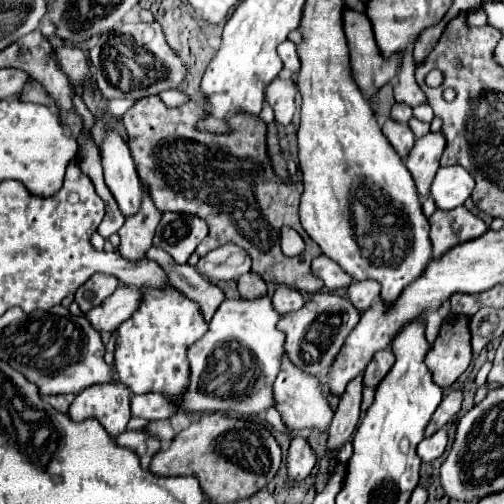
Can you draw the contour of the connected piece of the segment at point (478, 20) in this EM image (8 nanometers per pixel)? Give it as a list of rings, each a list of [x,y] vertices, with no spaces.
[[[480,7],[467,14],[467,23],[469,26],[484,26],[487,24],[485,11]]]

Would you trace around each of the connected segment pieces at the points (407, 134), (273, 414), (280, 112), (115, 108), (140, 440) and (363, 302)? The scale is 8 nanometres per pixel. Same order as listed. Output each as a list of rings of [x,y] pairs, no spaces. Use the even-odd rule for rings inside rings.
[[[388,118],[382,126],[384,136],[388,138],[388,142],[394,146],[394,150],[398,152],[398,156],[402,160],[406,160],[406,156],[410,154],[410,148],[414,146],[414,134],[410,132],[410,126],[406,122],[396,122],[392,118]]]
[[[272,408],[270,412],[266,412],[266,422],[268,422],[274,430],[278,430],[278,432],[288,432],[286,426],[284,426],[284,420],[282,420],[280,412],[276,412],[276,408]]]
[[[276,78],[266,88],[266,102],[276,112],[276,122],[290,124],[296,112],[296,84],[292,80]]]
[[[117,99],[113,100],[109,103],[107,109],[105,110],[105,114],[110,114],[113,116],[120,117],[122,116],[128,109],[133,106],[138,100],[136,99]]]
[[[138,430],[138,432],[124,432],[122,436],[118,436],[118,440],[116,440],[120,446],[124,446],[124,448],[130,448],[130,450],[134,450],[138,456],[144,456],[144,454],[154,454],[154,452],[158,452],[160,450],[160,442],[158,440],[154,440],[154,438],[150,438],[150,436],[146,436],[146,432],[142,432],[142,430]]]
[[[362,280],[352,282],[348,288],[348,298],[358,310],[366,310],[372,306],[372,302],[380,296],[380,284],[374,280]]]

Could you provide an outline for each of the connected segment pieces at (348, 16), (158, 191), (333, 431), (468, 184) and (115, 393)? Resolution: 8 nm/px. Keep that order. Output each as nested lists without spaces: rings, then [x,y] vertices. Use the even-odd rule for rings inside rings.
[[[346,10],[344,12],[344,32],[346,32],[348,48],[350,48],[352,76],[354,76],[356,84],[360,86],[360,90],[364,92],[364,96],[370,100],[386,82],[390,82],[396,76],[398,64],[400,64],[400,56],[398,54],[394,54],[390,58],[382,56],[382,52],[378,50],[378,44],[374,40],[374,34],[372,34],[372,24],[370,24],[366,14],[360,14],[360,12],[354,12],[354,10]]]
[[[152,96],[142,98],[122,116],[122,124],[130,136],[128,146],[138,164],[138,176],[146,184],[154,204],[162,212],[188,212],[208,222],[210,234],[196,248],[198,256],[232,242],[250,254],[252,272],[266,284],[286,284],[306,294],[318,292],[324,284],[310,272],[310,260],[320,256],[322,250],[310,240],[298,220],[302,184],[284,182],[274,172],[266,148],[266,122],[260,116],[238,114],[230,120],[232,132],[216,136],[196,130],[202,114],[204,108],[196,104],[168,108],[158,96]],[[282,226],[294,228],[304,238],[306,248],[300,256],[288,258],[282,254],[278,244]]]
[[[362,374],[350,380],[344,394],[340,396],[340,404],[334,412],[330,430],[328,430],[328,448],[338,450],[344,442],[348,442],[356,430],[360,418],[360,404],[362,404]]]
[[[446,166],[436,172],[432,182],[432,198],[440,210],[462,206],[474,190],[474,178],[462,166]]]
[[[122,382],[96,384],[82,390],[74,404],[70,406],[68,416],[74,422],[84,422],[96,418],[102,428],[116,438],[128,426],[130,416],[130,390]]]

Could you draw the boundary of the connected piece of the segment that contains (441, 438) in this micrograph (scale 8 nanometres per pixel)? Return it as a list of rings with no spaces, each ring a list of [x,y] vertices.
[[[440,428],[436,434],[432,434],[430,438],[424,438],[418,444],[418,456],[422,458],[422,462],[432,462],[438,456],[442,456],[442,452],[446,450],[448,444],[448,432],[446,428]]]

